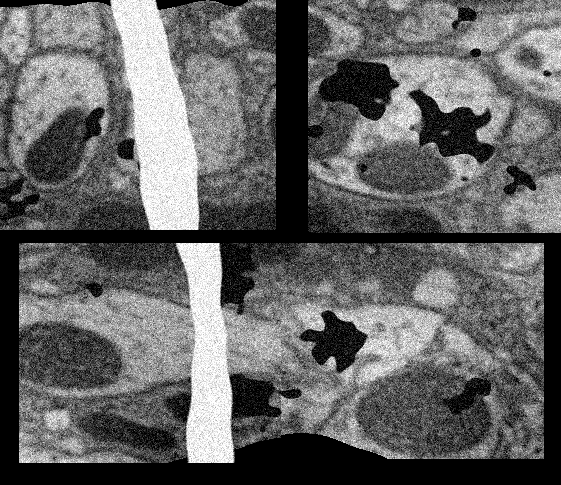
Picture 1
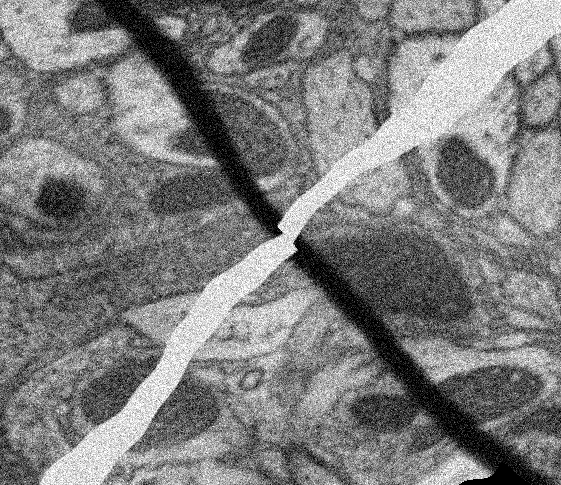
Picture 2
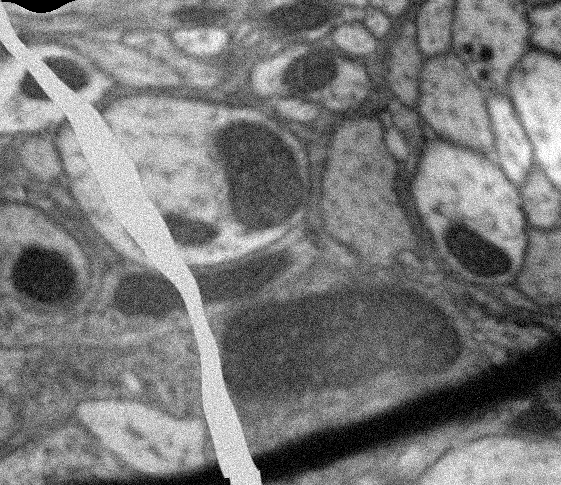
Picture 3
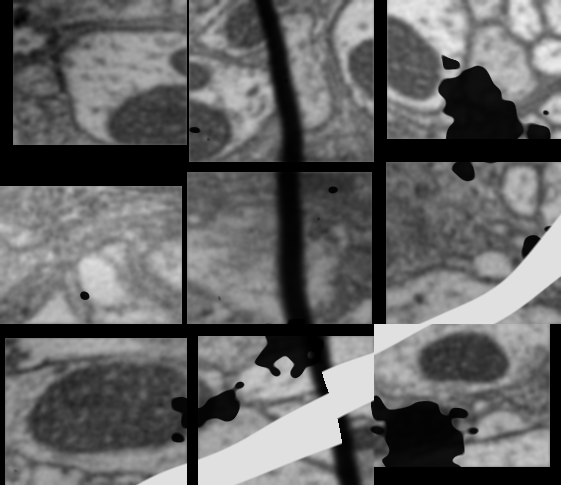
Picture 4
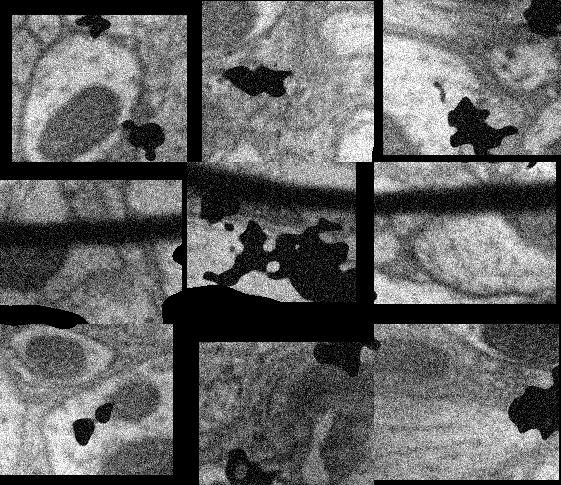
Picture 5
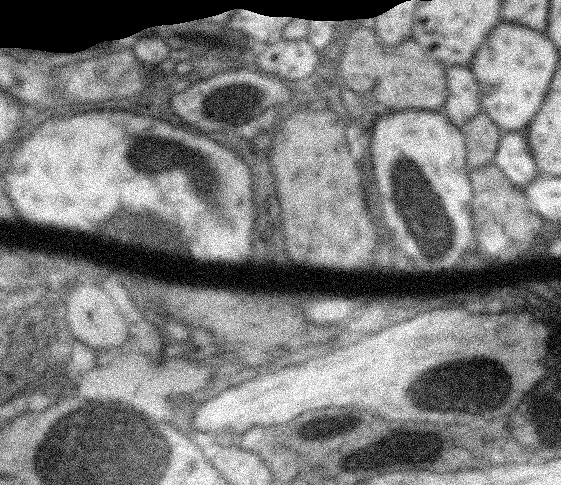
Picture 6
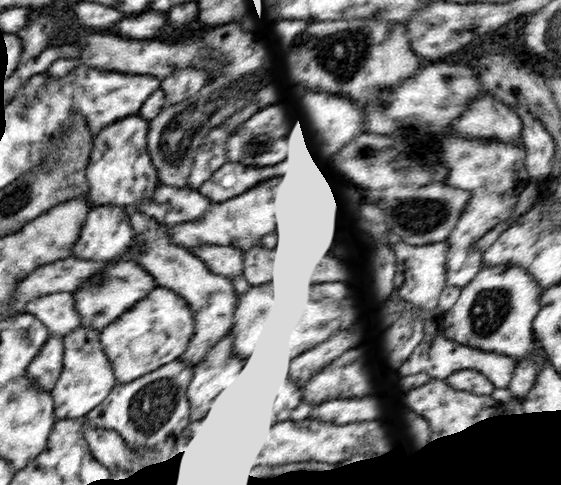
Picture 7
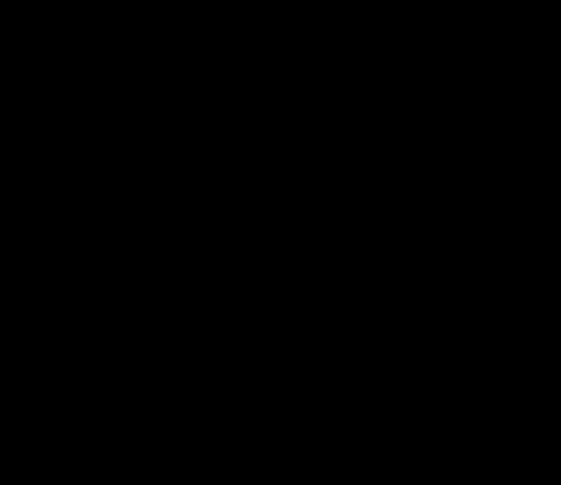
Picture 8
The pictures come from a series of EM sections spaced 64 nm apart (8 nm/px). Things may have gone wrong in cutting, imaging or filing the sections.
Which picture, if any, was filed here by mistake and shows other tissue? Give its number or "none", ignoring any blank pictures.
7

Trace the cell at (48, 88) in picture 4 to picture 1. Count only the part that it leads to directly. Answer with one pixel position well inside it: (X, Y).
(525, 125)

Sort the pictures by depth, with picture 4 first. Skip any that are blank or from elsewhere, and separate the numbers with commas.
4, 5, 6, 1, 2, 3

